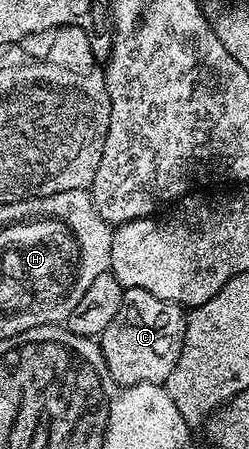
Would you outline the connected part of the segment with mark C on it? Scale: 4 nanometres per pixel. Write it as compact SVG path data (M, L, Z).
M146 288L125 289L118 316L114 316L114 320L110 320L98 335L100 351L110 368L110 376L114 376L120 386L167 383L170 372L174 372L174 364L178 364L187 323L185 307L178 303L162 300L154 296L154 292L146 292Z

